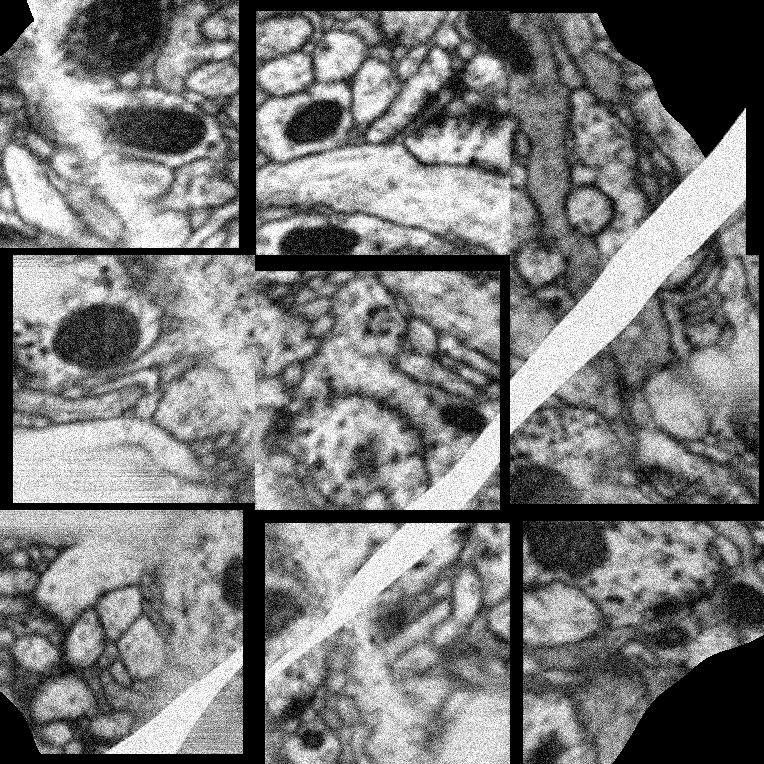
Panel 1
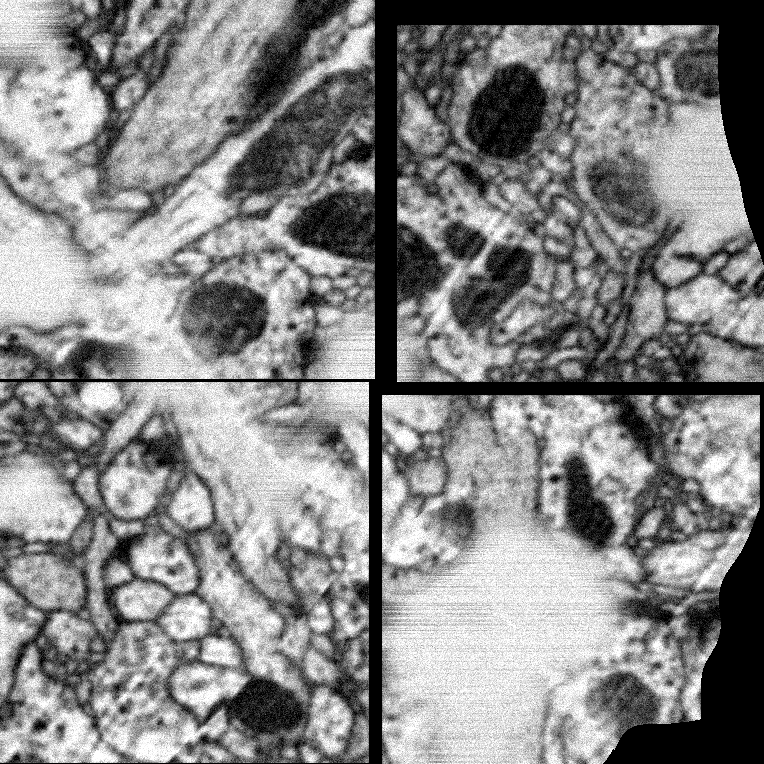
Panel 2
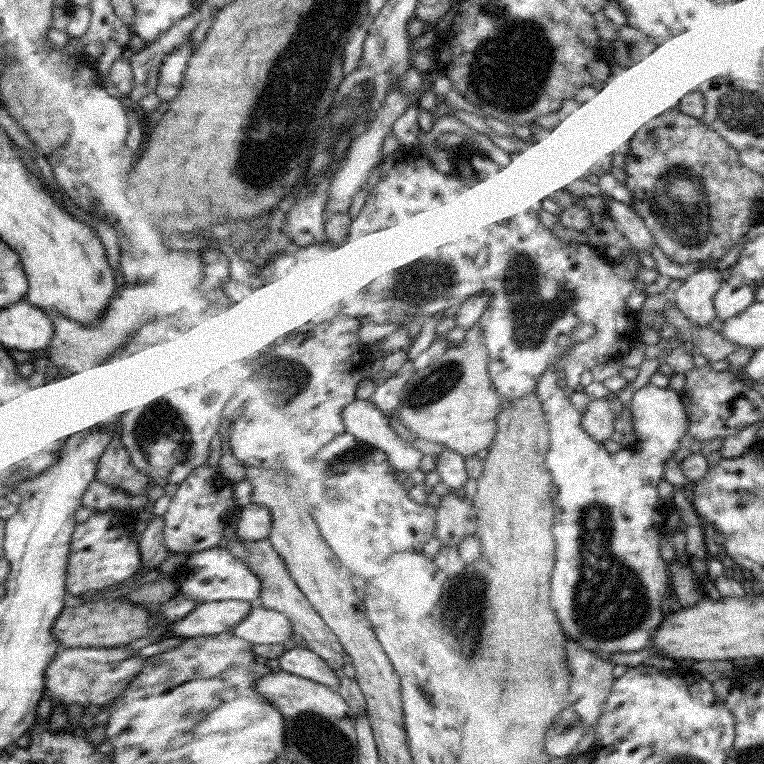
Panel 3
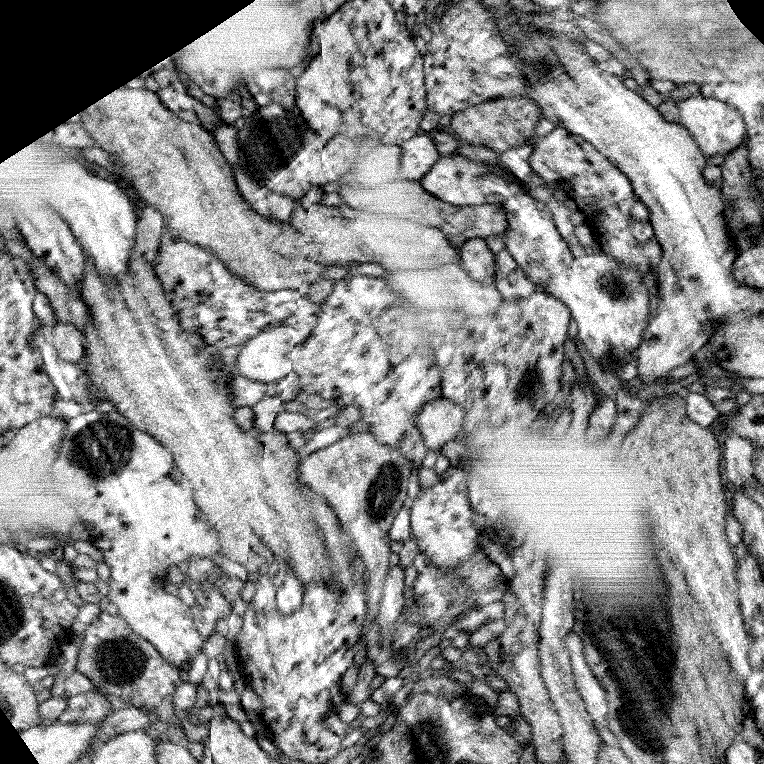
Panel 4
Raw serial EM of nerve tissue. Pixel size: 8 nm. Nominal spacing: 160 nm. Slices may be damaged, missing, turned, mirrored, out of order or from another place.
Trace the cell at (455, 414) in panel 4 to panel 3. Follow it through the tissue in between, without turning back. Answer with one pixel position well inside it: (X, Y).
(363, 421)

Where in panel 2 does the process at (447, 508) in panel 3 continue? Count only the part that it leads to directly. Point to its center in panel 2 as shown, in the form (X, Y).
(427, 475)

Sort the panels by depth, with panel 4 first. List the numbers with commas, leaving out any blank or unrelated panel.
4, 3, 2, 1

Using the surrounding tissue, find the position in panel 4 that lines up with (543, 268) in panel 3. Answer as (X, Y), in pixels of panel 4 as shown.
(362, 643)

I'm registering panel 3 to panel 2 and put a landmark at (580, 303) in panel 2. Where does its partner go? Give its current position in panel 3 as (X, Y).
(624, 323)

